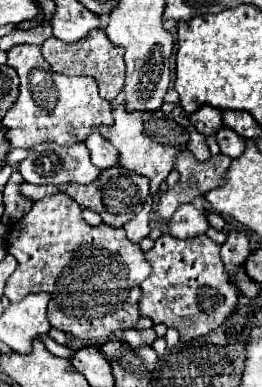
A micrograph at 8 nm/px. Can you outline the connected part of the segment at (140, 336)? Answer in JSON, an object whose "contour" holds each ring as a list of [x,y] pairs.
{"contour":[[[131,328],[131,330],[125,330],[123,332],[123,340],[129,346],[133,346],[133,348],[145,346],[145,344],[153,344],[155,338],[157,336],[155,336],[155,330],[153,328],[149,328],[149,330],[135,330],[135,328]]]}

